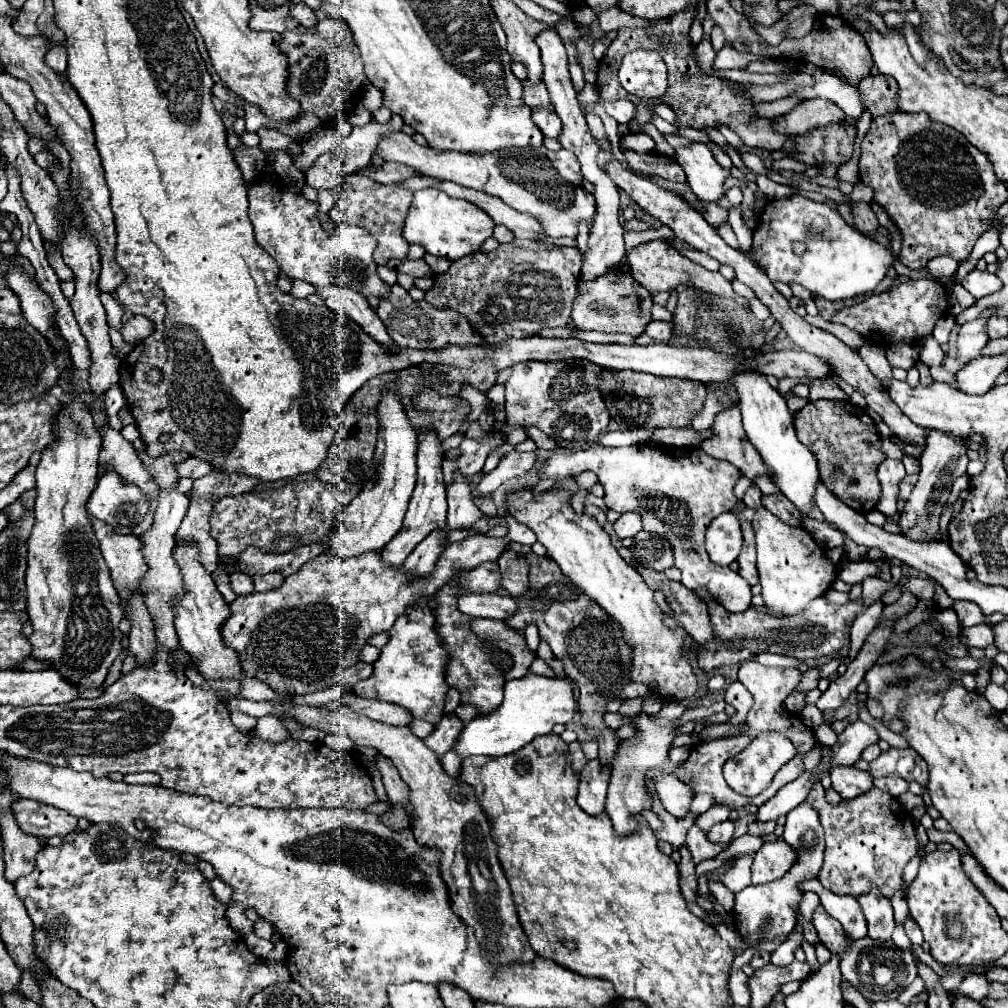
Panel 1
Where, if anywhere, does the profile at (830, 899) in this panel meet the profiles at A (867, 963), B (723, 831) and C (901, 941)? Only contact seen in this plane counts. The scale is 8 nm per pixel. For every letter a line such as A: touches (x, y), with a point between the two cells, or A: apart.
A: touches (841, 924)
B: apart
C: apart

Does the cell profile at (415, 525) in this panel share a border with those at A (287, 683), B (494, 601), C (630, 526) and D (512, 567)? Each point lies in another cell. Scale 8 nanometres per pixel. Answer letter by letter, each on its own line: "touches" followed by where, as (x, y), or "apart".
A: touches (387, 562)
B: apart
C: apart
D: apart

